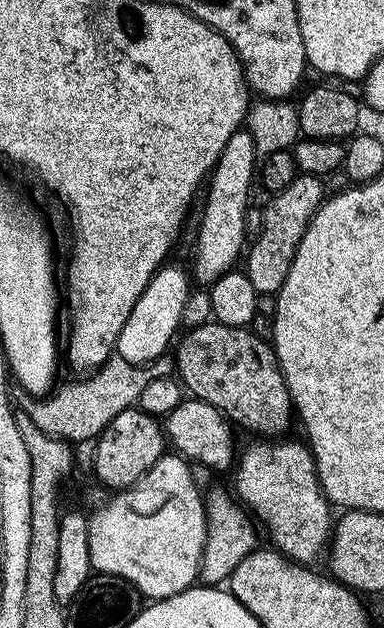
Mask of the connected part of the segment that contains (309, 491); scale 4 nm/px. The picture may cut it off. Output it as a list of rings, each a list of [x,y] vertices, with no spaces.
[[[255,439],[247,450],[240,452],[234,466],[236,498],[256,518],[267,520],[267,537],[272,546],[284,557],[298,561],[300,565],[310,566],[319,556],[326,554],[333,532],[333,506],[323,494],[319,484],[319,474],[315,471],[315,457],[310,448],[299,441],[283,441],[287,439]]]

